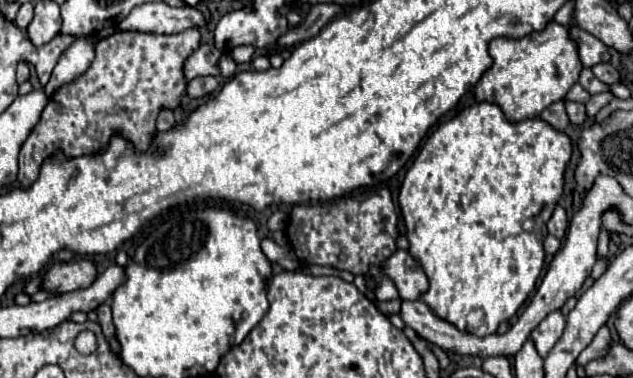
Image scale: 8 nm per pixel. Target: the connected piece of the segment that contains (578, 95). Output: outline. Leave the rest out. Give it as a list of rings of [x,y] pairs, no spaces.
[[[576,83],[570,91],[568,91],[568,95],[564,97],[564,99],[568,99],[568,101],[580,101],[580,103],[588,103],[588,99],[590,99],[592,95],[586,91],[586,89],[582,89],[582,85],[580,83]]]

